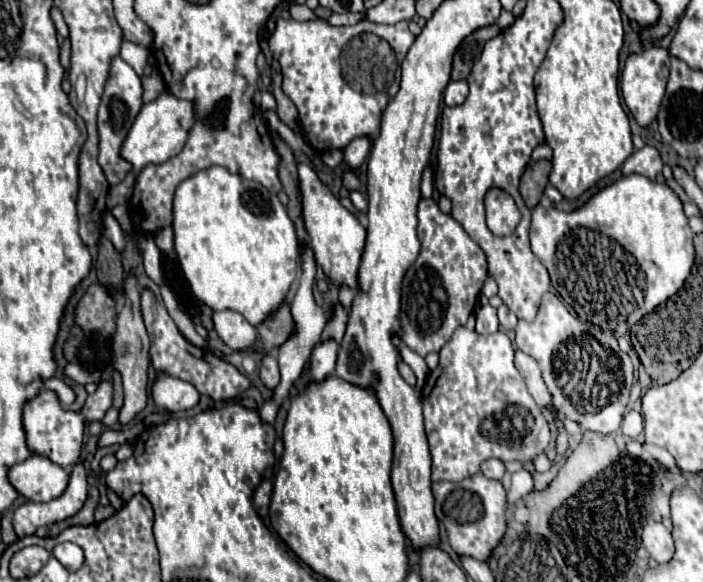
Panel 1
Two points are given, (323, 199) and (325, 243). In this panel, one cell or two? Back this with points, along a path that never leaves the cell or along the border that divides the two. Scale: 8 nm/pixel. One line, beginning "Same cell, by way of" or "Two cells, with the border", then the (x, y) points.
Same cell, by way of (329, 230)

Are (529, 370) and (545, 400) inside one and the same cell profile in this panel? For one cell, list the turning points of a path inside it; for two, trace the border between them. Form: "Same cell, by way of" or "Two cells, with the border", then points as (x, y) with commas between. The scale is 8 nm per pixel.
Same cell, by way of (536, 385)

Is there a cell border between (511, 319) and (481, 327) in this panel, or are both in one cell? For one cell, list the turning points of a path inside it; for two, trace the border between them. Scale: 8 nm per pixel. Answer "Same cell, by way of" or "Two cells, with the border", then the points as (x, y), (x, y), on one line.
Two cells, with the border (498, 309), (498, 319), (500, 322), (501, 330)

